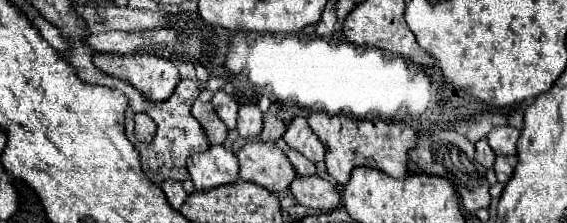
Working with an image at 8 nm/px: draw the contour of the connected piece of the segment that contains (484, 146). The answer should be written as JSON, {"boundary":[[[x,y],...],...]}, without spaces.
{"boundary":[[[481,138],[477,144],[475,144],[475,160],[479,164],[483,164],[485,168],[491,168],[493,162],[495,162],[495,154],[491,150],[491,146],[487,144],[487,138]]]}

